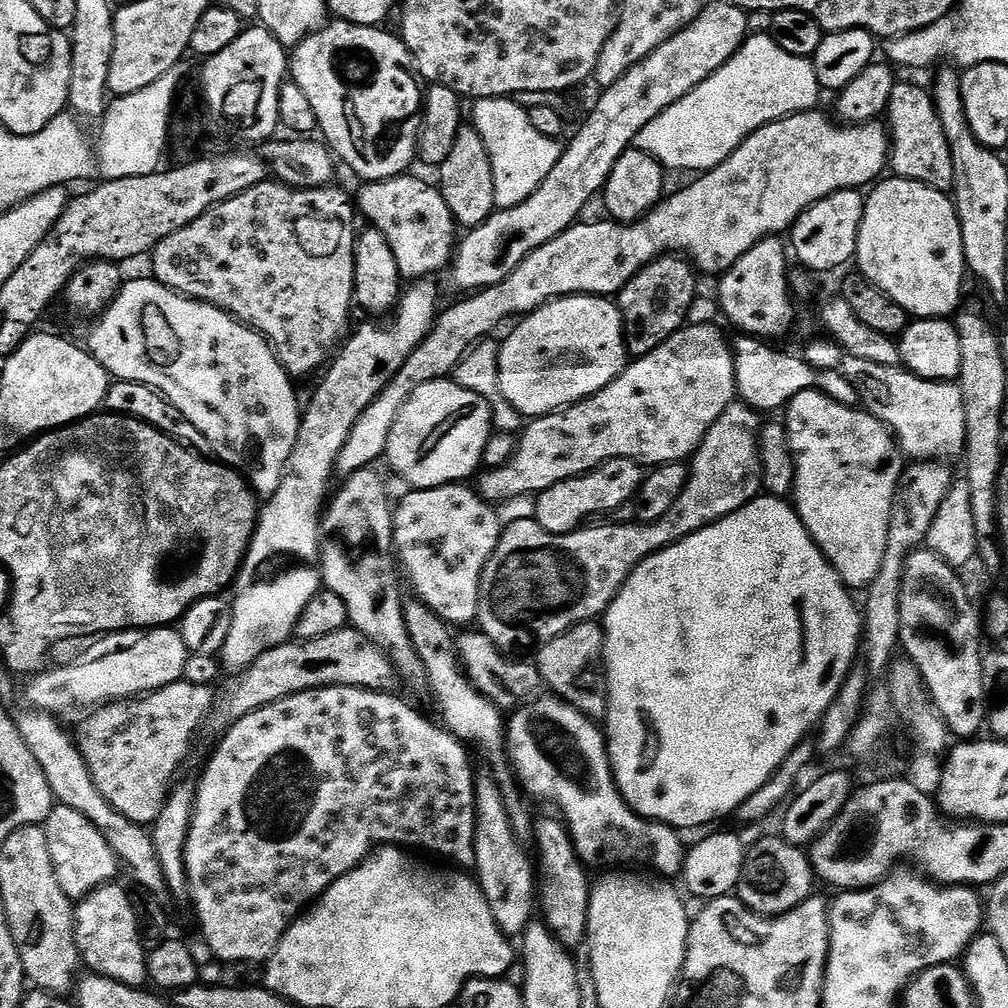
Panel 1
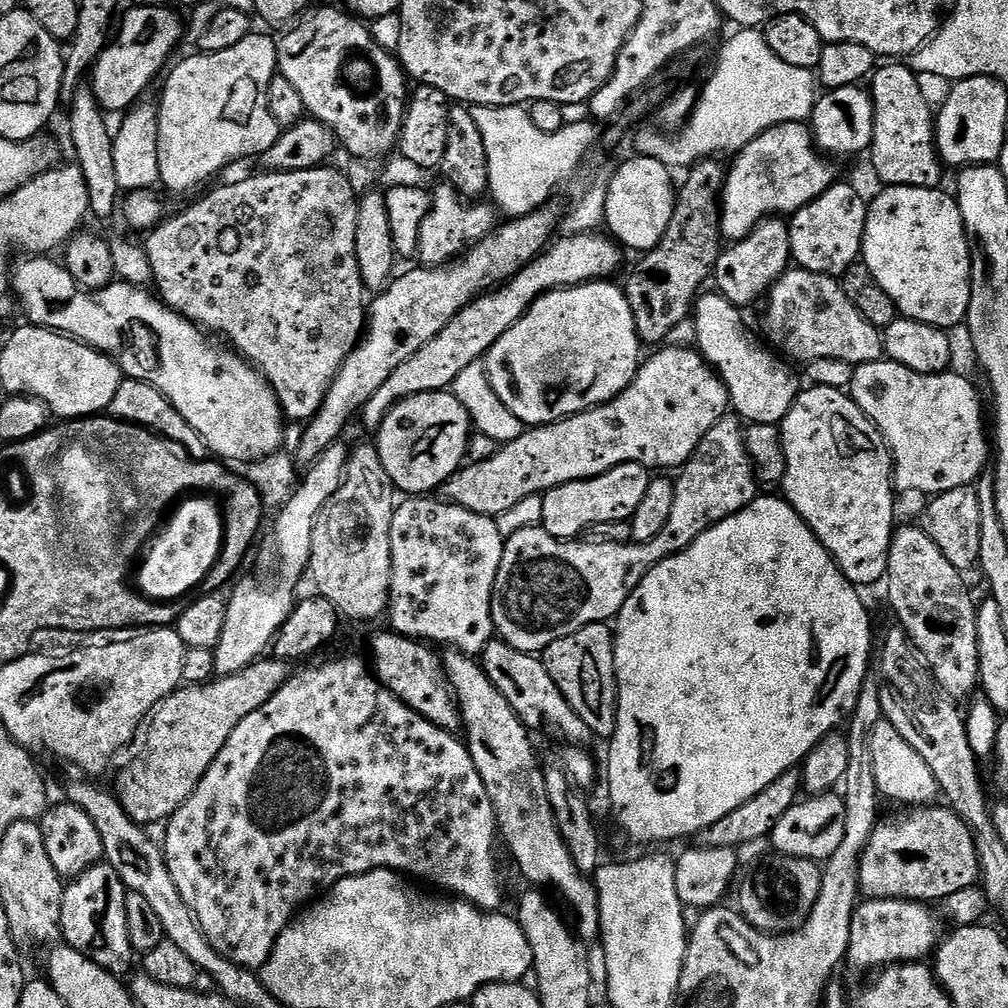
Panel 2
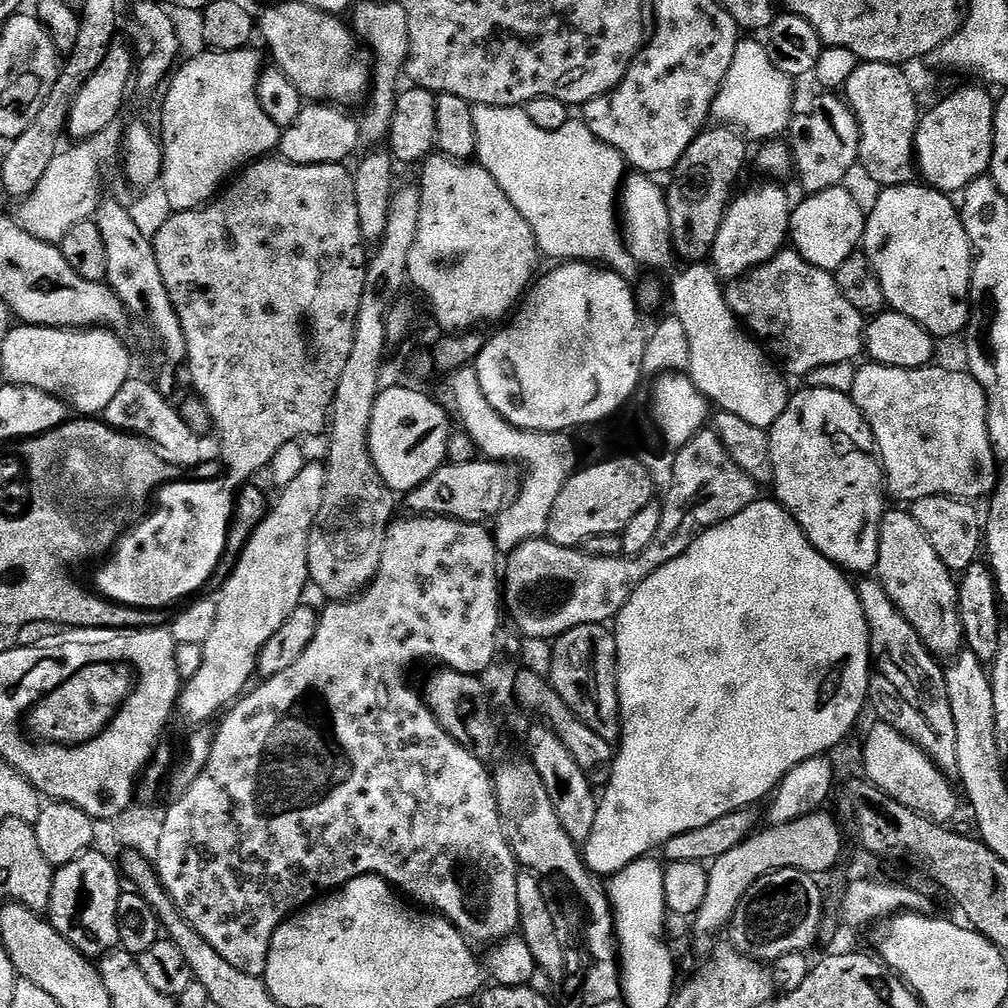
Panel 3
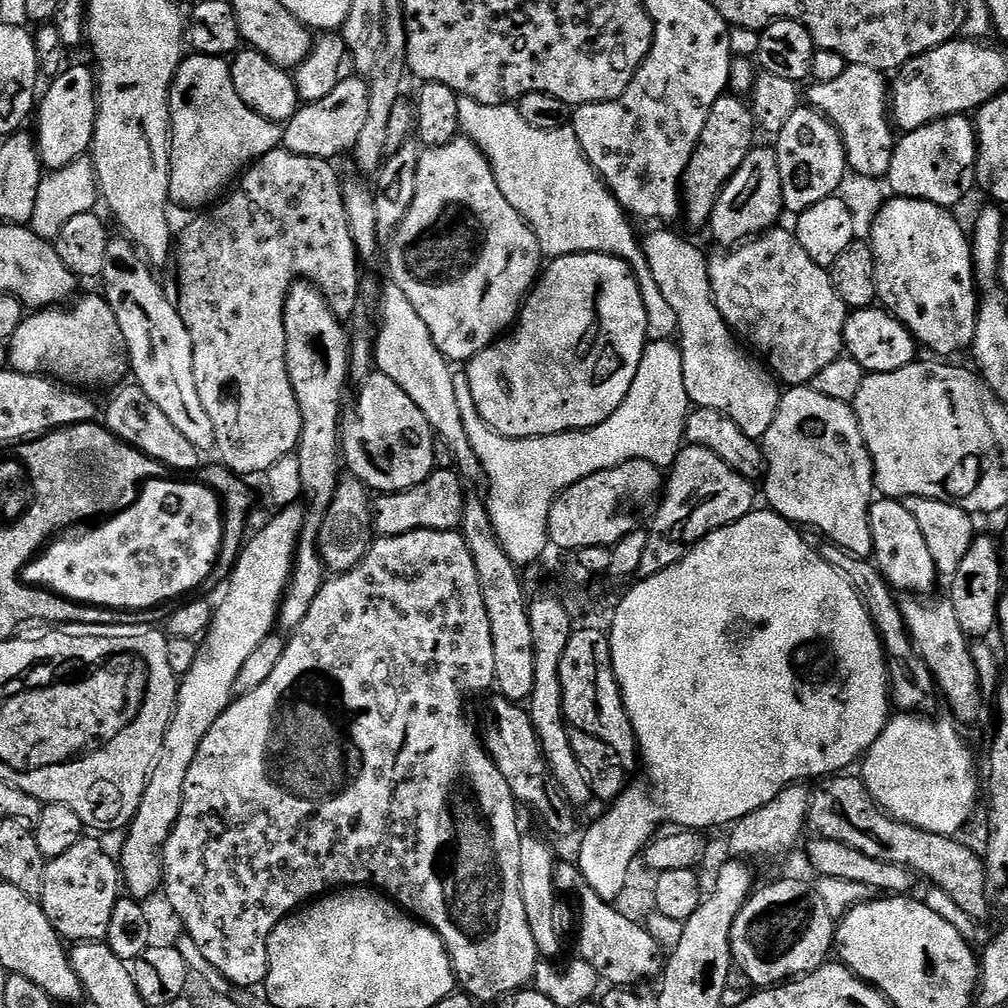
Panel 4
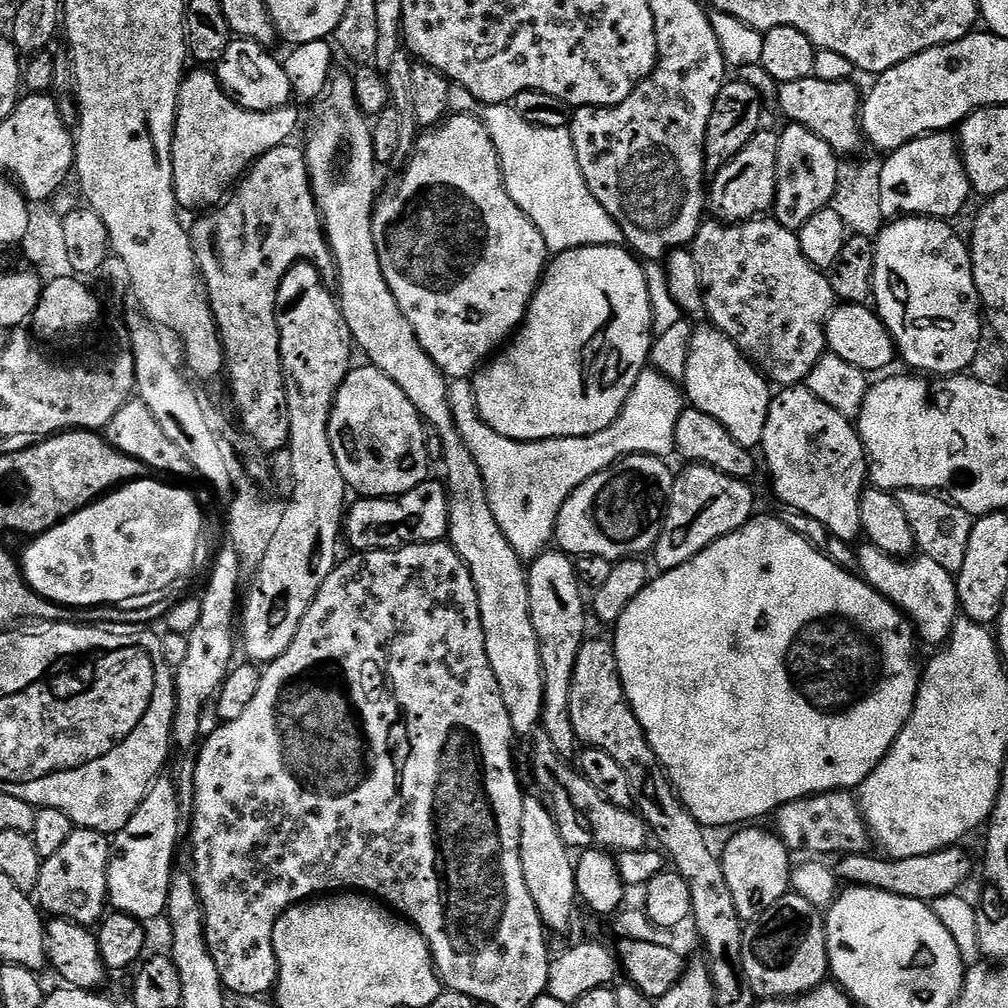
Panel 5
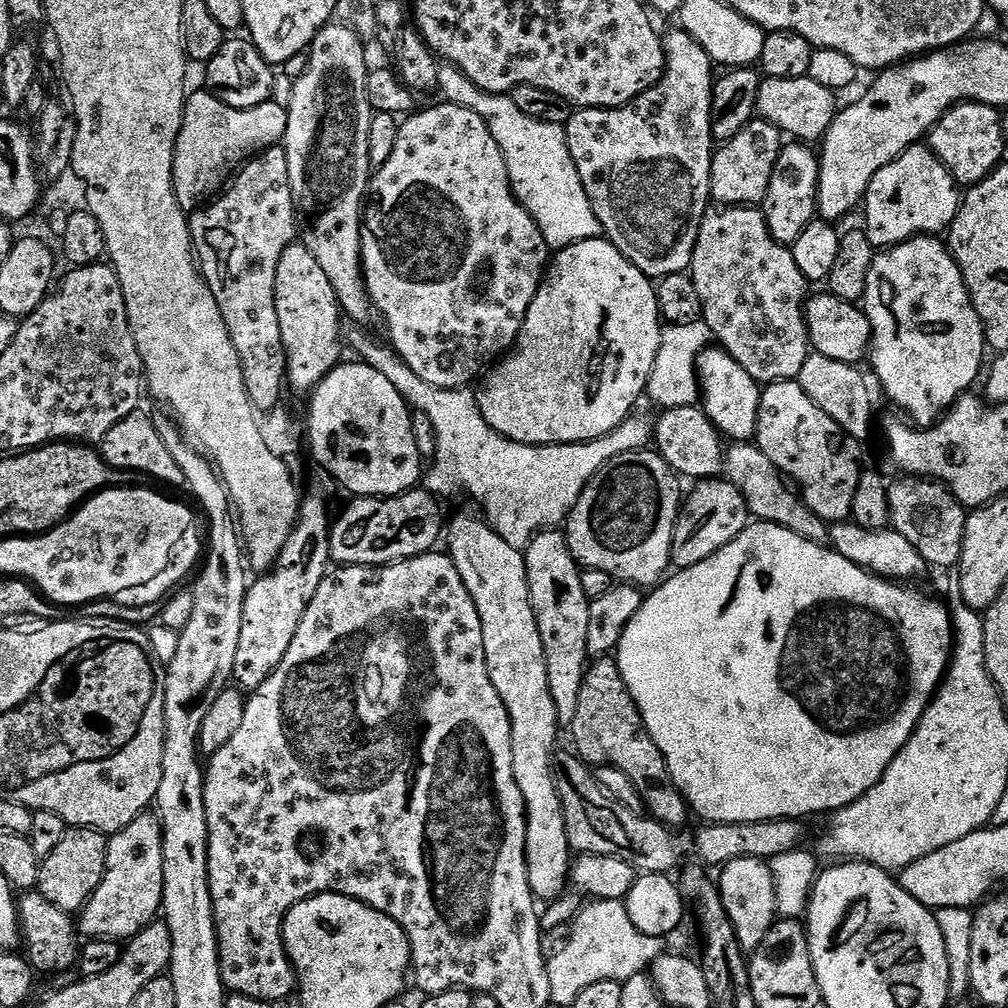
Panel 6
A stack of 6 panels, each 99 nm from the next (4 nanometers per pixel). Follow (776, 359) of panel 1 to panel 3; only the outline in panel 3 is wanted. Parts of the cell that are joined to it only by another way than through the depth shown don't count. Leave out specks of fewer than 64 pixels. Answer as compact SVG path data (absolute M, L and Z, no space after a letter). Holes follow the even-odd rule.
M692 262L684 266L684 269L673 278L672 288L670 284L670 304L671 300L671 311L678 318L678 322L682 322L686 330L686 338L689 339L688 375L700 392L713 405L718 404L716 406L721 411L735 414L752 426L771 429L772 424L781 417L782 411L788 404L790 388L786 386L787 379L765 349L742 329L740 321L730 310L728 297L715 270L704 262Z

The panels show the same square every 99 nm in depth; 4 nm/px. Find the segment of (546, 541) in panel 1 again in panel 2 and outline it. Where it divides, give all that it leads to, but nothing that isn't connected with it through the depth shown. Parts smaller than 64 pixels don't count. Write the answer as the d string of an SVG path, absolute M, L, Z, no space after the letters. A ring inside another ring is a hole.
M732 414L718 421L698 442L695 456L684 463L678 475L670 518L658 538L650 538L650 542L583 544L580 538L554 538L543 526L518 530L507 537L492 591L495 635L514 650L540 654L558 638L566 638L582 626L615 621L633 588L658 562L678 554L707 528L752 503L758 495L758 481L744 445L741 421Z

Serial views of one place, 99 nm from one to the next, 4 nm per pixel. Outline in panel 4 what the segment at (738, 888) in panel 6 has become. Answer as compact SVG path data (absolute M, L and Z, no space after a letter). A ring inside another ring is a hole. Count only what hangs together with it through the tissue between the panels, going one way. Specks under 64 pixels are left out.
M807 783L790 784L787 788L782 789L778 795L770 802L766 802L766 806L762 806L758 810L754 810L750 814L746 814L741 820L737 820L731 825L728 836L728 848L733 857L736 858L752 858L748 856L784 856L796 843L800 840L800 835L806 832L808 828L808 811L810 810L810 802L812 801L813 789Z

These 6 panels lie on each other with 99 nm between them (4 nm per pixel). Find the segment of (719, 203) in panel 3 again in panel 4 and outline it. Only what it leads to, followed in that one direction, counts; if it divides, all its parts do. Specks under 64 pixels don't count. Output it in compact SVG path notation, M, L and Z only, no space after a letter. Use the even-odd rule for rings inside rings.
M725 94L718 98L718 102L714 102L714 110L710 110L710 118L706 118L706 126L702 126L702 138L686 166L684 180L680 184L682 216L685 221L688 219L690 227L700 228L703 224L705 227L711 221L714 206L718 206L718 198L722 194L726 182L730 182L730 178L734 178L738 166L742 166L742 162L746 162L746 154L752 152L754 147L752 139L755 138L756 132L758 133L756 119L747 99L736 94Z

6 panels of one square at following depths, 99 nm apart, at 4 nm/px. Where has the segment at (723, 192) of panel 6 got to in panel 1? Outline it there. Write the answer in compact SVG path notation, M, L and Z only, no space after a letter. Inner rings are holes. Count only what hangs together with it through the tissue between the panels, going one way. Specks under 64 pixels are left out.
M767 236L762 242L750 246L750 250L746 250L746 254L742 254L742 258L738 258L738 262L734 262L734 266L730 266L730 270L719 277L718 303L723 319L728 319L737 328L737 333L756 337L765 342L776 342L774 340L786 335L792 328L792 299L794 296L790 291L790 267L788 268L790 252L785 241L784 244L782 241L780 236Z

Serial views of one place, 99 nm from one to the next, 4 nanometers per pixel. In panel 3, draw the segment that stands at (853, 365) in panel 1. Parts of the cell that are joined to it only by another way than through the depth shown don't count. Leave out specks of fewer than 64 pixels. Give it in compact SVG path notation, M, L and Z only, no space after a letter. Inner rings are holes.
M875 362L865 365L865 368L857 367L850 395L876 439L887 495L905 502L931 496L953 496L956 500L980 502L991 496L996 488L998 461L990 446L986 394L975 378L964 370L951 372L937 366L895 368Z

